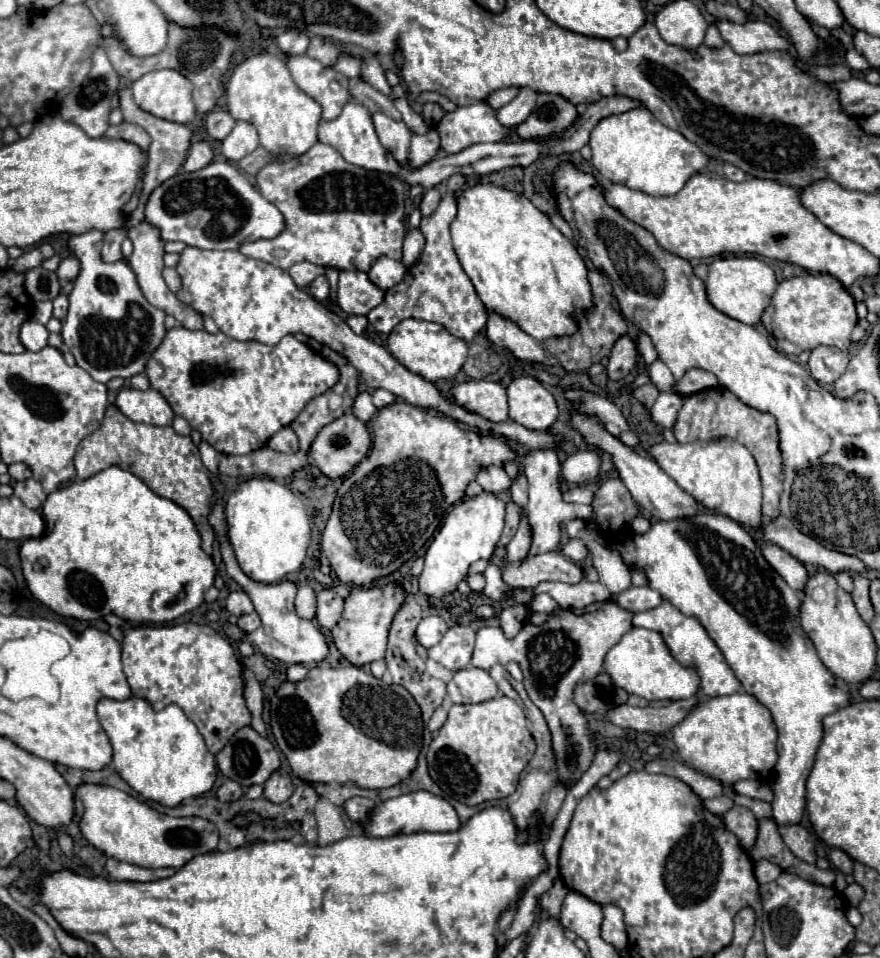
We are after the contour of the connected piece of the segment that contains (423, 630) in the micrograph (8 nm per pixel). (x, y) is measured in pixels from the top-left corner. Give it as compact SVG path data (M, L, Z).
M429 615L419 623L419 627L415 631L415 637L417 637L419 645L429 649L431 645L437 645L441 641L441 637L447 629L449 629L447 623L439 615Z

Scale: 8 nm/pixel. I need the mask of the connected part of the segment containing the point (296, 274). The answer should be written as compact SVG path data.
M303 261L303 263L295 263L295 265L289 269L291 279L293 279L295 285L301 287L301 289L307 289L307 287L311 285L311 281L313 281L315 277L323 275L323 273L325 273L323 267L313 265L313 263L307 263L307 261Z

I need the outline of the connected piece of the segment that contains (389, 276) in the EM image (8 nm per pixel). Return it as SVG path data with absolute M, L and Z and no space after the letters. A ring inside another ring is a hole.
M379 257L377 263L369 271L369 277L377 287L387 291L387 289L391 289L391 285L397 285L399 281L403 281L405 273L407 273L407 267L401 261L395 261L389 257Z

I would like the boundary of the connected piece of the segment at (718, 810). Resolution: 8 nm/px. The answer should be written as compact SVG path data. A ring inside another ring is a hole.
M721 795L721 797L715 797L715 799L707 799L707 801L703 801L703 805L705 805L711 813L715 813L715 815L723 815L723 813L727 813L735 803L733 803L731 797Z

